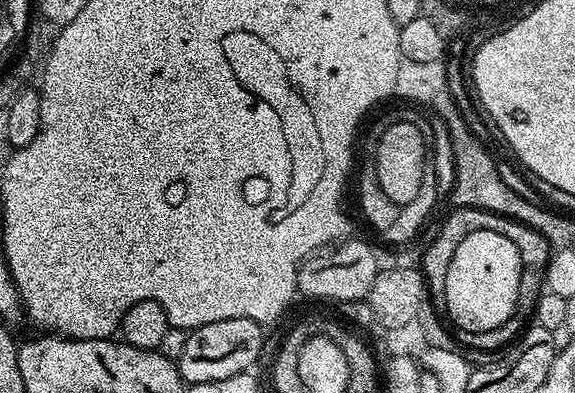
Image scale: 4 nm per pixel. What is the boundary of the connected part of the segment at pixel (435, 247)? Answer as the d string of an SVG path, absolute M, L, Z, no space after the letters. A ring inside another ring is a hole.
M454 207L452 211L453 213L442 222L437 237L426 246L425 253L421 256L421 264L419 263L419 271L425 278L428 295L434 301L441 302L445 299L445 279L447 278L449 258L455 254L459 242L463 242L463 238L467 238L467 234L475 234L475 230L495 230L499 234L503 234L503 238L511 238L511 242L515 242L515 246L519 250L519 258L521 259L519 290L521 292L517 295L517 311L513 313L511 319L503 322L503 326L499 326L495 330L490 332L461 332L459 336L465 343L463 345L466 349L496 353L497 348L502 347L501 349L504 349L506 346L512 345L522 335L527 324L525 315L528 312L530 315L536 309L537 299L540 298L545 288L545 271L549 265L551 245L549 239L542 232L536 232L534 228L521 224L518 220L512 220L482 208Z

